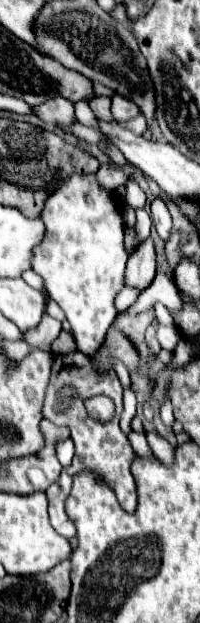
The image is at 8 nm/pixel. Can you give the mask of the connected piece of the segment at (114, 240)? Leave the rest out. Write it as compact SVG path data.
M73 175L67 183L63 183L63 187L59 187L59 191L51 195L51 199L47 199L41 211L41 217L45 221L47 233L45 233L43 243L35 249L33 271L45 279L47 293L59 303L67 321L71 323L77 349L83 355L93 357L99 345L103 343L103 337L109 325L117 317L113 299L123 289L123 271L125 271L125 263L129 257L123 249L121 205L113 197L113 193L105 193L97 185L95 175Z

